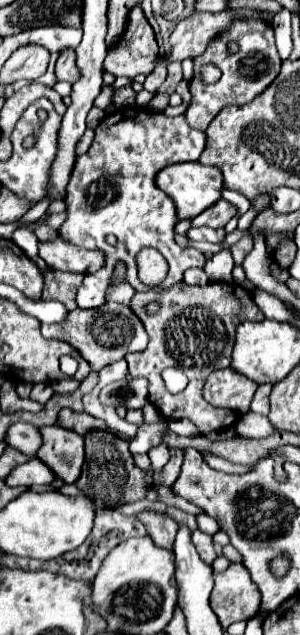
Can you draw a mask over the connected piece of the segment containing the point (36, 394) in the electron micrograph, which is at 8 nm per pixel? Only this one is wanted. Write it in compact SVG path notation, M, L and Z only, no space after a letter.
M36 383L36 385L32 385L32 391L30 391L30 399L32 401L38 401L38 403L44 405L52 395L54 395L54 391L52 391L52 387L48 383Z

